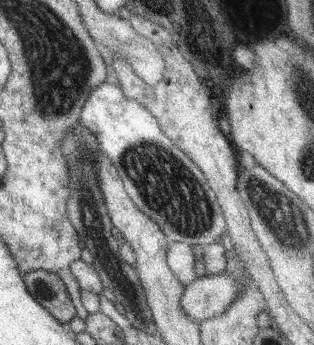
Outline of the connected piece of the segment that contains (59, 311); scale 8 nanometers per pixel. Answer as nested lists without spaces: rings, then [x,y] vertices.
[[[44,270],[23,274],[28,291],[57,319],[68,325],[77,311],[65,283],[53,273]]]

